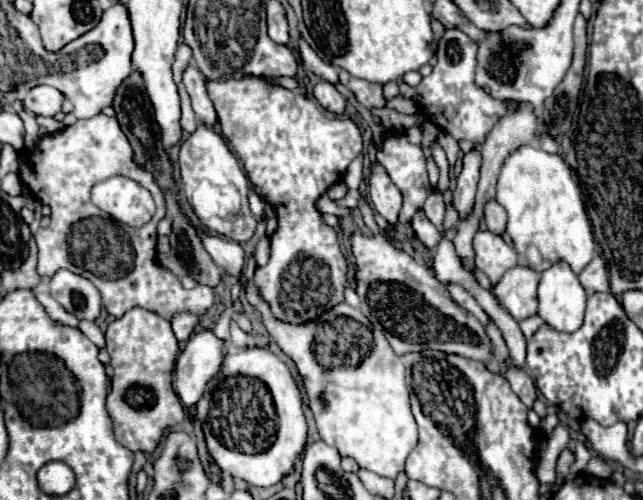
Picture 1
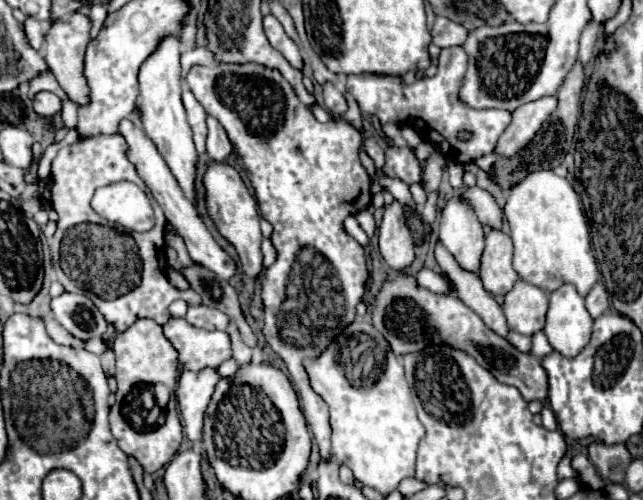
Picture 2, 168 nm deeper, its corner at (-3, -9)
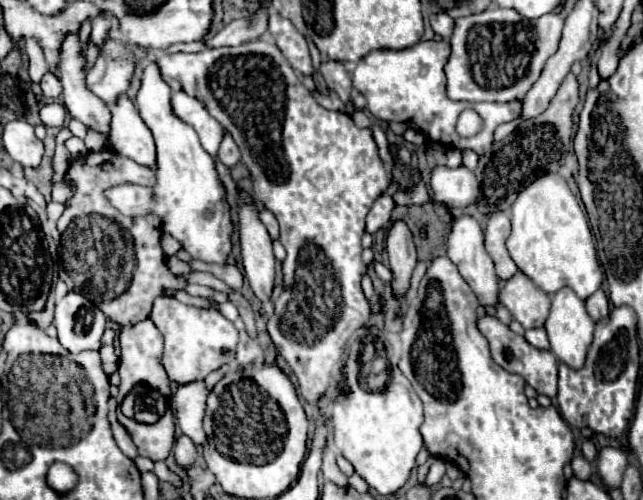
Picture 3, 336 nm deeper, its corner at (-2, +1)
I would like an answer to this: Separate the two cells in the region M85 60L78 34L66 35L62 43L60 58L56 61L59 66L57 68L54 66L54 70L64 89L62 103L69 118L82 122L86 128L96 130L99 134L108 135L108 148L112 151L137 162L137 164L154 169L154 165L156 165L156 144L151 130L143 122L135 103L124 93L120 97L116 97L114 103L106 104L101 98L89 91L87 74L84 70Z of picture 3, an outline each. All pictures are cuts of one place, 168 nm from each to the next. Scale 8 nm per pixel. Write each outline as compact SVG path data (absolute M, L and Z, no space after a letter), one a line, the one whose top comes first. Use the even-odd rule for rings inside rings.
M68 34L62 43L60 58L57 59L57 68L54 66L56 76L61 80L63 86L62 103L65 106L69 118L82 122L86 128L96 130L99 134L110 134L110 122L112 114L110 104L106 104L101 98L89 91L87 85L87 74L84 70L86 58L82 53L78 34Z
M124 93L116 97L110 109L112 122L108 148L137 164L154 169L156 144L135 103Z

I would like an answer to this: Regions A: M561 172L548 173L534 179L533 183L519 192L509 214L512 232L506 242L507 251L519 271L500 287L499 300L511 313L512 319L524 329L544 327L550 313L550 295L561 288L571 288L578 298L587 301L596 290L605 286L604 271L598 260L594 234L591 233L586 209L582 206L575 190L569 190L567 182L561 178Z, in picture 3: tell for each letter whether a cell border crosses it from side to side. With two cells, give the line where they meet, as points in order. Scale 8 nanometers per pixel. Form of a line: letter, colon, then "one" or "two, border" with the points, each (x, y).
A: two, border (519, 271), (522, 271), (549, 295)

